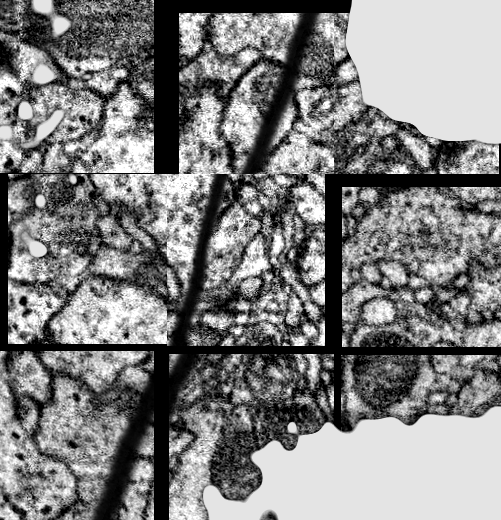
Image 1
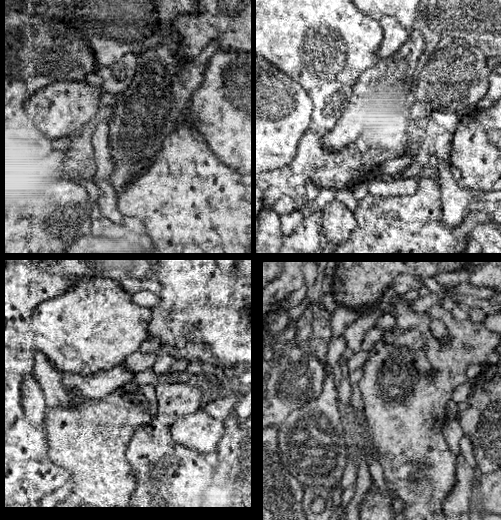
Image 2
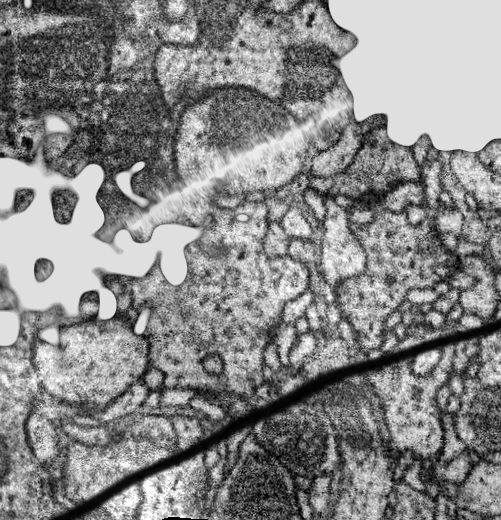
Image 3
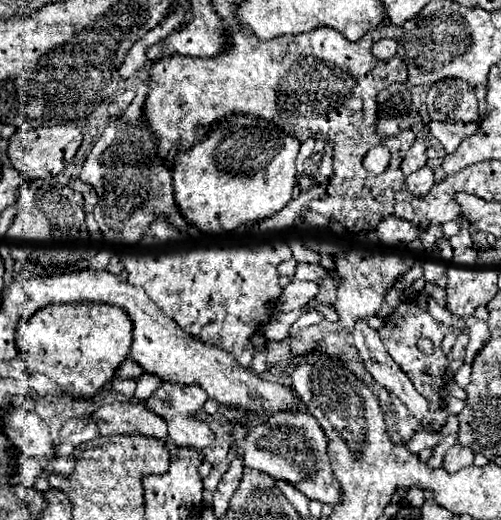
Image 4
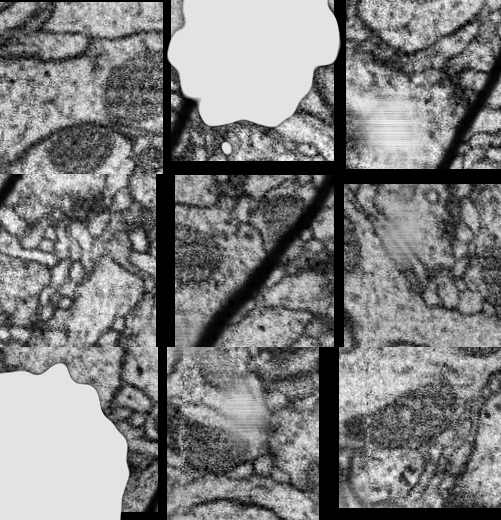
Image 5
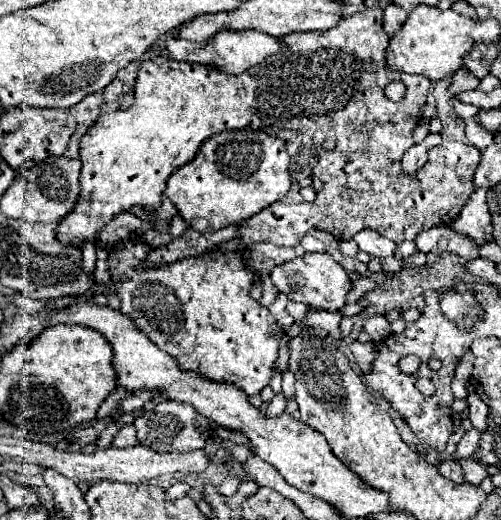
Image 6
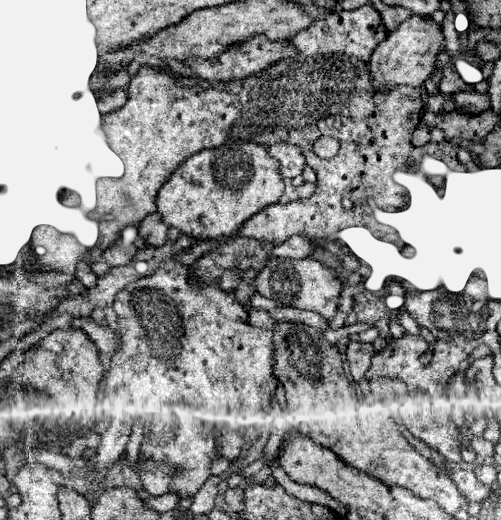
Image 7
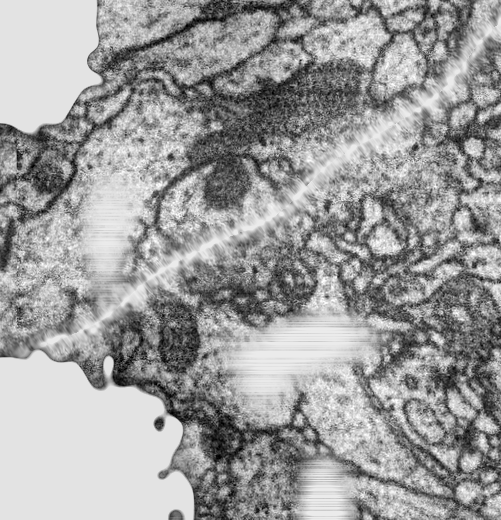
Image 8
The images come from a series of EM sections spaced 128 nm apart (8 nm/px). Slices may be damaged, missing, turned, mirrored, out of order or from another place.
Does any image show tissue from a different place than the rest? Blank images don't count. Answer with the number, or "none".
none

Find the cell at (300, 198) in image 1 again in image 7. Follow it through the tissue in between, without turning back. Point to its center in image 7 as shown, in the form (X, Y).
(307, 284)

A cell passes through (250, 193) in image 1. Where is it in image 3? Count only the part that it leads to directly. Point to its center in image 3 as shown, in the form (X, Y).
(294, 222)

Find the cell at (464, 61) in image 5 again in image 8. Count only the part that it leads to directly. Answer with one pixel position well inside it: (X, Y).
(58, 258)

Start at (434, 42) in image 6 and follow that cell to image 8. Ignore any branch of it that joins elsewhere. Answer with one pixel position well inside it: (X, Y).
(403, 65)

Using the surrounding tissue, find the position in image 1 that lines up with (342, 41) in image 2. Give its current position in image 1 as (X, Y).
(328, 52)

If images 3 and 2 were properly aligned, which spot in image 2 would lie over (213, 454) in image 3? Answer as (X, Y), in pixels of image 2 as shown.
(216, 459)

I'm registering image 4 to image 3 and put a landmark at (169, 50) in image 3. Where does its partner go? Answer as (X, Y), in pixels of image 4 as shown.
(173, 50)

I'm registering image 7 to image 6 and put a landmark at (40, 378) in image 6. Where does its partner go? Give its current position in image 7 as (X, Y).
(34, 379)

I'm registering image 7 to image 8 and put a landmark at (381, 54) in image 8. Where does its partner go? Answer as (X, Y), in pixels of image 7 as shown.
(381, 49)

